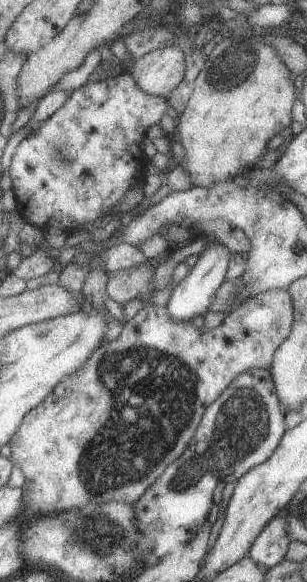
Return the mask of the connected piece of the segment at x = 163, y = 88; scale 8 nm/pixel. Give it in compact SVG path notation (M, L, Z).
M172 45L149 51L133 59L127 73L145 94L168 97L176 86L184 83L186 73L183 51Z

